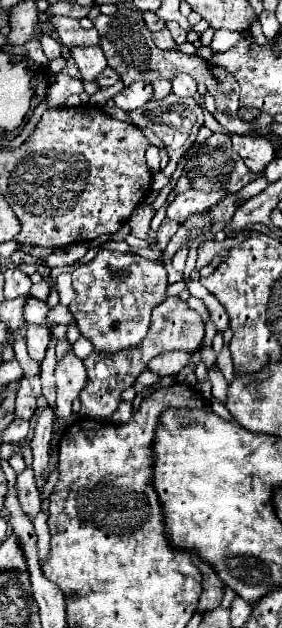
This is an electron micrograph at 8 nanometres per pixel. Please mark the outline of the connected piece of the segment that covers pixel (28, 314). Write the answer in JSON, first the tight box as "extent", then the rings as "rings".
{"extent":[24,297,55,329],"rings":[[[29,297],[27,299],[27,305],[25,305],[24,309],[24,318],[27,324],[41,325],[41,323],[45,323],[45,327],[47,329],[55,329],[55,323],[49,323],[43,315],[49,315],[49,311],[51,311],[51,307],[45,303],[45,301],[39,301],[39,299],[35,299],[35,297]]]}

